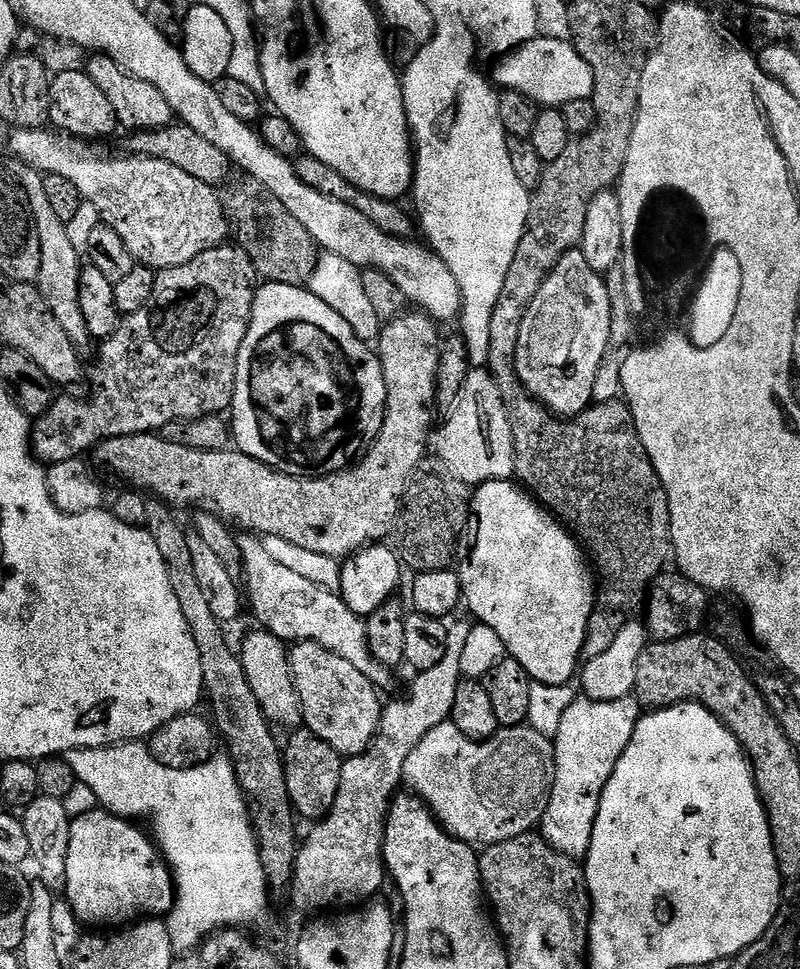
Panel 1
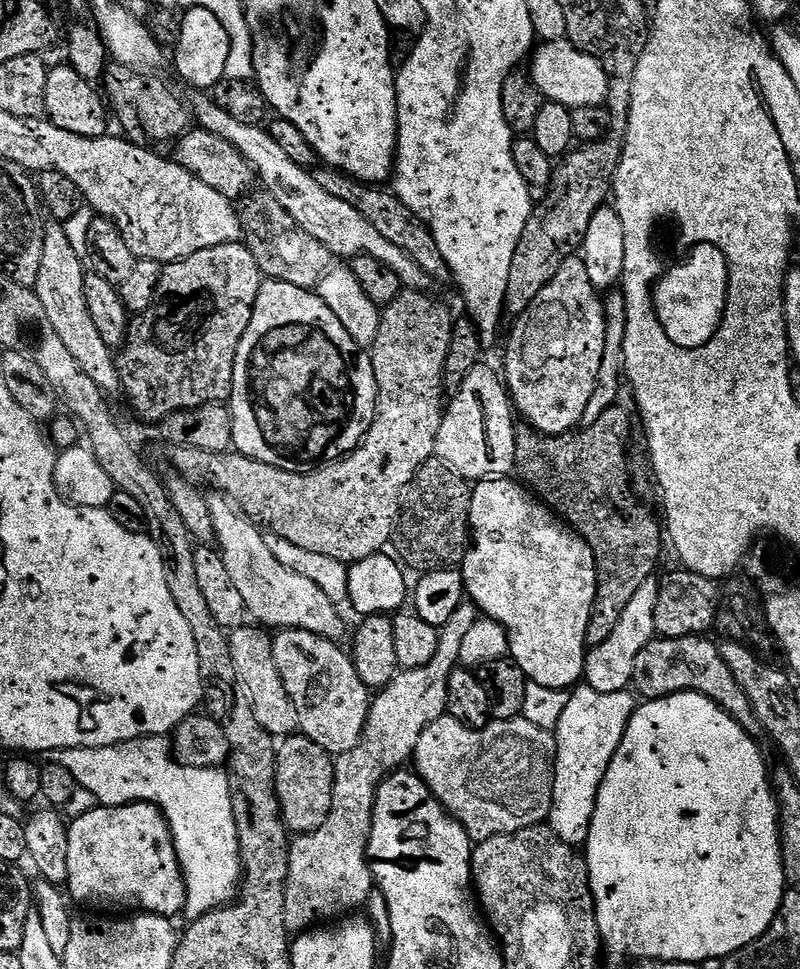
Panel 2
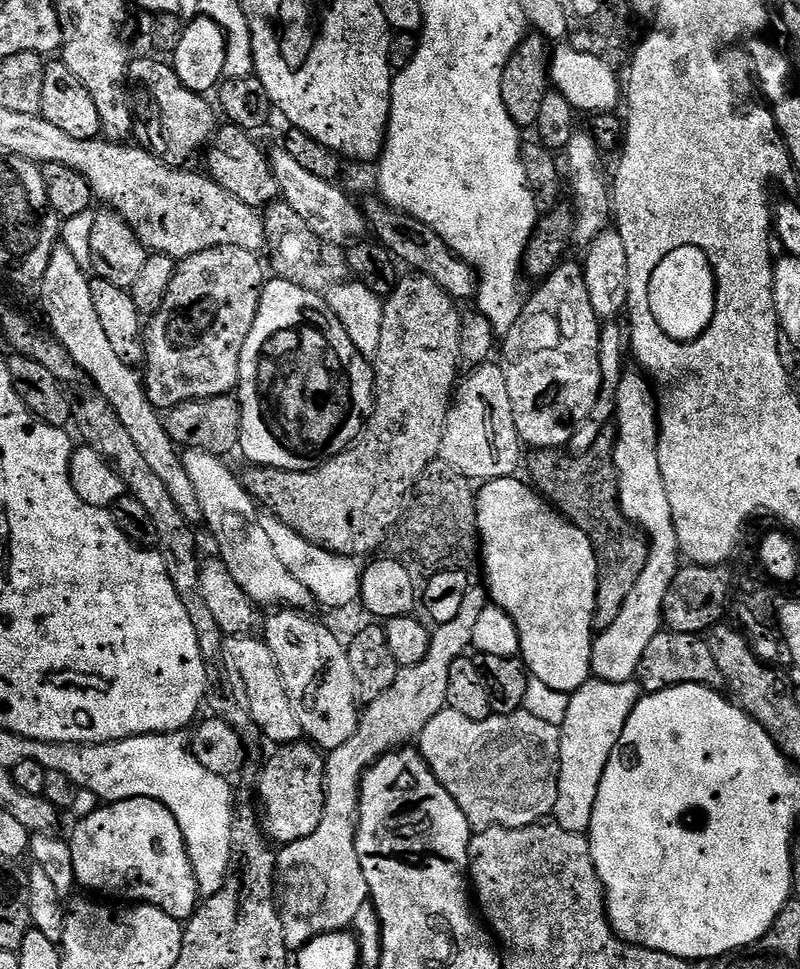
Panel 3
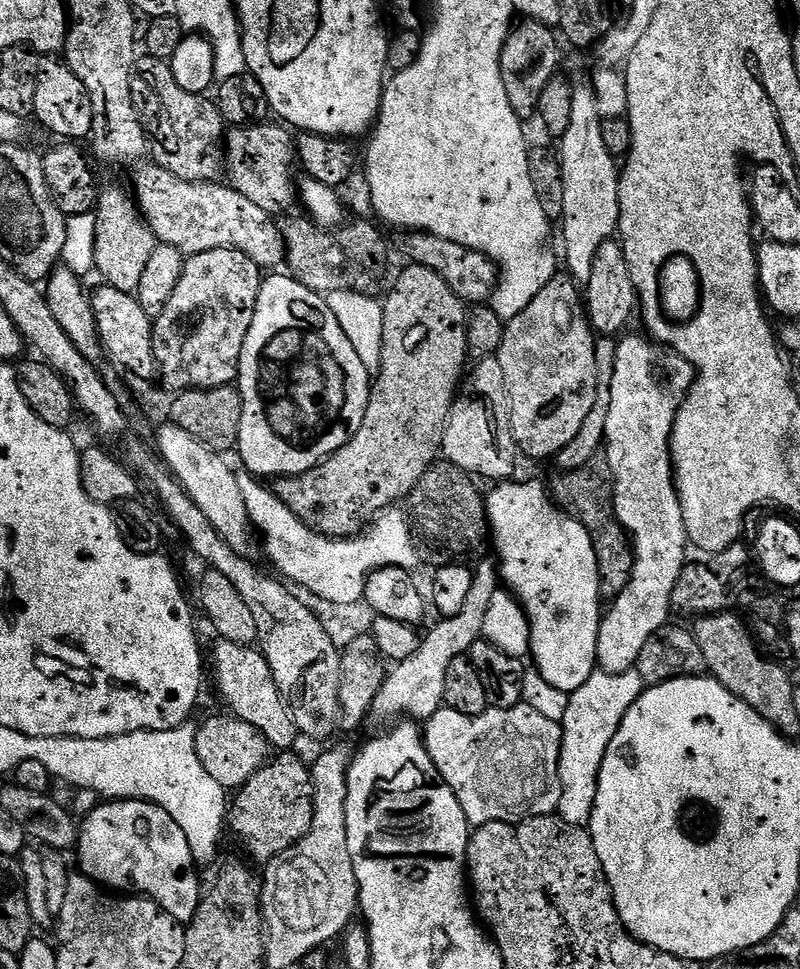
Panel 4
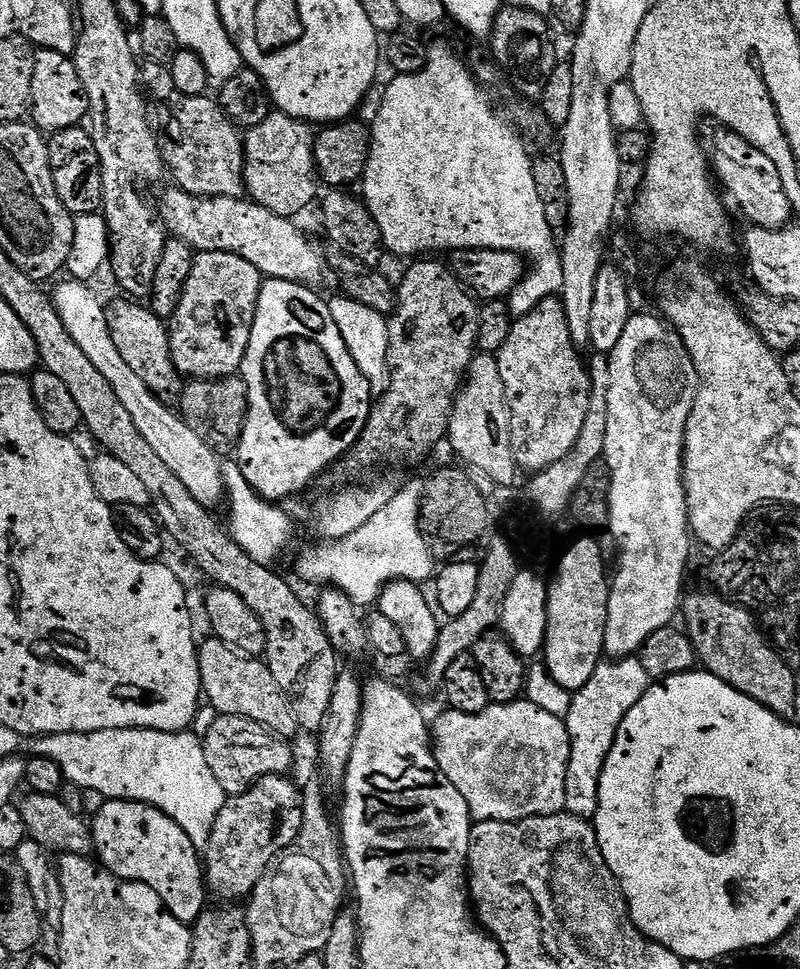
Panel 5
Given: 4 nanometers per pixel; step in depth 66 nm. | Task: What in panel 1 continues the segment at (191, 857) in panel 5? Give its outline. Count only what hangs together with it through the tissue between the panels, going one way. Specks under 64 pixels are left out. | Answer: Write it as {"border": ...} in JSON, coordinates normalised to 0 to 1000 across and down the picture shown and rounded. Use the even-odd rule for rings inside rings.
{"border":[[[119,836],[113,839],[103,840],[101,843],[91,845],[88,852],[88,873],[83,884],[83,898],[78,907],[78,912],[85,915],[83,928],[90,936],[91,943],[101,955],[109,954],[140,954],[135,956],[160,956],[176,947],[200,947],[215,940],[215,935],[220,931],[220,910],[215,906],[215,897],[210,895],[210,889],[205,886],[204,879],[195,874],[191,864],[184,858],[169,854],[164,845],[154,842],[145,842],[134,836]]]}

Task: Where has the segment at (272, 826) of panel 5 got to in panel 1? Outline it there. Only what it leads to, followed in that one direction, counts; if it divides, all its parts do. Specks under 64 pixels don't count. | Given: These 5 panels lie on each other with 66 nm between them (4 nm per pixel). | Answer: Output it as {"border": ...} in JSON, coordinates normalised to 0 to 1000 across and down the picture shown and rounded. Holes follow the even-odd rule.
{"border":[[[370,753],[353,772],[355,798],[358,799],[358,815],[363,819],[363,828],[376,847],[399,848],[410,841],[418,832],[418,824],[423,824],[423,811],[428,811],[428,791],[431,781],[424,780],[416,772],[391,755]]]}

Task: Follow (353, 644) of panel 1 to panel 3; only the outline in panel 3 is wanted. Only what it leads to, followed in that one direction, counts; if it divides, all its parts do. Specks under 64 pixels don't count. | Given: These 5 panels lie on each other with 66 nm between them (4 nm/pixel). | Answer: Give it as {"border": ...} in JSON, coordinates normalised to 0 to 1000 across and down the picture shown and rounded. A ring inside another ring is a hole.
{"border":[[[246,462],[234,463],[228,474],[233,489],[238,491],[238,497],[243,499],[243,507],[248,510],[248,522],[253,522],[254,540],[260,541],[260,549],[265,552],[271,568],[275,569],[271,570],[273,577],[280,581],[283,588],[288,588],[288,592],[293,592],[293,601],[303,605],[306,613],[315,618],[316,624],[345,623],[340,625],[354,625],[360,630],[385,630],[385,626],[391,626],[393,616],[388,613],[388,609],[381,603],[373,601],[373,596],[368,596],[368,592],[363,592],[358,584],[353,584],[348,572],[343,572],[343,563],[338,563],[338,555],[333,552],[330,541],[320,538],[323,521],[313,509],[305,505],[304,494],[296,488],[294,491],[280,480],[284,478],[276,472],[264,471],[261,466],[254,466]]]}

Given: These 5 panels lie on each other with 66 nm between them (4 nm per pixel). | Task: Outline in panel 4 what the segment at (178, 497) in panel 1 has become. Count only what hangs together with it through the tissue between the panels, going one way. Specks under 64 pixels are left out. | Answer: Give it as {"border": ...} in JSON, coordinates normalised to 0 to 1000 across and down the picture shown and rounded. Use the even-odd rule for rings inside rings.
{"border":[[[521,272],[505,275],[479,316],[475,382],[469,385],[463,415],[458,419],[458,431],[453,440],[448,440],[448,448],[443,448],[443,452],[438,452],[428,464],[406,471],[396,483],[389,483],[375,491],[351,491],[343,499],[346,514],[384,545],[390,545],[401,553],[449,553],[476,528],[514,512],[528,489],[533,489],[533,485],[546,478],[551,470],[560,428],[583,384],[580,375],[585,376],[588,372],[584,359],[586,315],[575,310],[573,303],[568,303],[568,299],[553,291],[553,287],[548,287],[543,279],[533,279],[533,275]]]}

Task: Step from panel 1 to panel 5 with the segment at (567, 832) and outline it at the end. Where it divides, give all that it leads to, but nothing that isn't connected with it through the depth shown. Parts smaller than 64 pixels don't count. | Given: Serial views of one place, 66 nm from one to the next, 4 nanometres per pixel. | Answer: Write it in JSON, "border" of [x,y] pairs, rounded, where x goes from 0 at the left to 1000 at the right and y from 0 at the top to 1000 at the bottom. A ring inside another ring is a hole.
{"border":[[[760,679],[746,687],[743,696],[738,696],[738,704],[733,704],[733,708],[724,710],[716,717],[713,737],[708,740],[713,757],[713,786],[708,795],[708,828],[705,829],[705,837],[711,838],[714,842],[721,842],[729,846],[740,846],[744,843],[748,836],[748,815],[753,795],[768,770],[768,762],[783,737],[788,737],[788,733],[798,729],[798,724],[809,716],[811,709],[810,697],[799,679]]]}

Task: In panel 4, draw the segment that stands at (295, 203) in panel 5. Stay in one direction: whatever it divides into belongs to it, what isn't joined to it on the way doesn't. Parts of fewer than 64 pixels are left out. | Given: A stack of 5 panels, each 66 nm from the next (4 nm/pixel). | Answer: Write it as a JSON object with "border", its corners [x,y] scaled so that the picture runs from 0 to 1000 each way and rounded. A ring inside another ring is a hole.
{"border":[[[340,127],[284,133],[280,142],[283,186],[298,200],[313,204],[318,213],[333,217],[341,225],[350,225],[364,220],[365,209],[373,206],[373,182],[365,179],[365,172],[370,173],[373,166],[366,137],[354,127]]]}

